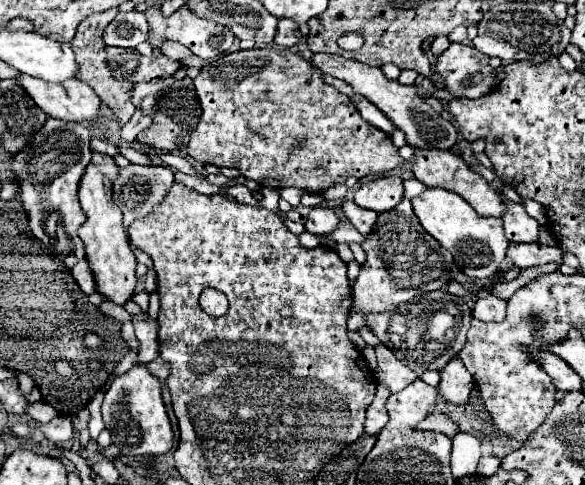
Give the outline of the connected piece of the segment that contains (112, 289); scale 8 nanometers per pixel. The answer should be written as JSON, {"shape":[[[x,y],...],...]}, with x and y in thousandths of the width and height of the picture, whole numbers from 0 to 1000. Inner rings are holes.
{"shape":[[[157,313],[157,330],[147,342],[137,384],[133,384],[133,408],[137,408],[140,433],[147,441],[147,458],[137,466],[133,482],[147,507],[147,532],[164,569],[168,602],[185,610],[198,627],[212,627],[229,606],[232,532],[229,532],[229,524],[222,515],[222,499],[209,474],[209,437],[202,433],[202,425],[191,412],[191,384],[202,363],[205,363],[205,342],[195,334],[191,322]]]}

